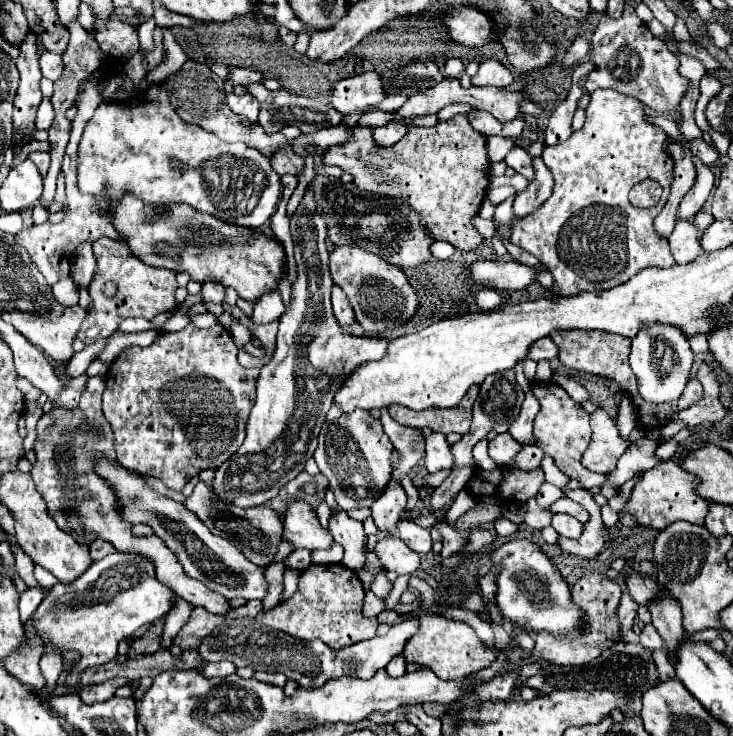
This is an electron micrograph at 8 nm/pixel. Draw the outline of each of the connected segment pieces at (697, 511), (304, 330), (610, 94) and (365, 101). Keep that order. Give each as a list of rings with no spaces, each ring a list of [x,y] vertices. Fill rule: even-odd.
[[[663,461],[663,463],[655,465],[653,469],[645,471],[643,479],[635,485],[635,489],[631,493],[627,511],[633,513],[641,525],[653,527],[659,531],[663,531],[665,527],[669,527],[675,521],[703,525],[703,519],[709,511],[711,501],[697,495],[697,491],[695,491],[697,485],[699,485],[699,477],[695,477],[691,471],[685,471],[671,461]]]
[[[307,195],[291,217],[291,233],[299,269],[293,283],[291,309],[281,315],[275,353],[257,379],[257,401],[247,421],[247,437],[235,457],[221,465],[211,481],[221,501],[243,509],[267,505],[283,485],[305,469],[305,461],[313,457],[317,447],[319,431],[339,381],[355,365],[383,357],[389,345],[389,339],[353,337],[339,329],[331,311],[333,279],[325,247],[327,225],[323,225],[323,219],[315,213],[315,201]]]
[[[597,89],[591,93],[585,125],[577,129],[565,143],[545,147],[541,157],[555,179],[553,195],[535,213],[531,213],[531,217],[523,217],[513,223],[511,243],[523,247],[549,267],[557,283],[553,293],[571,297],[579,291],[611,289],[623,281],[629,281],[647,265],[671,267],[675,263],[667,239],[661,237],[653,227],[653,219],[667,203],[669,185],[673,181],[673,159],[663,149],[665,139],[665,131],[647,121],[645,107],[639,103],[639,99],[615,93],[611,89]],[[643,179],[657,179],[663,187],[661,201],[651,209],[637,209],[627,199],[631,187]]]
[[[369,71],[369,73],[361,73],[345,81],[339,81],[333,89],[331,105],[339,113],[349,115],[355,111],[375,109],[385,97],[387,97],[387,91],[383,87],[381,75],[377,71]]]

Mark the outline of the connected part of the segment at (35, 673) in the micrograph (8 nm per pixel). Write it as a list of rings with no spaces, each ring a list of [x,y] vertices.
[[[34,635],[30,639],[25,639],[11,657],[3,661],[3,667],[17,677],[21,683],[25,683],[31,689],[41,689],[45,685],[45,677],[41,673],[39,661],[44,652],[41,639]]]

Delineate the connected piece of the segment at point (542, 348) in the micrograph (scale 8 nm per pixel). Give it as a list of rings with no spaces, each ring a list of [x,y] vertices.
[[[545,337],[545,339],[539,339],[535,347],[531,347],[531,353],[527,357],[533,361],[541,361],[541,359],[553,361],[557,355],[559,355],[559,347],[549,337]]]

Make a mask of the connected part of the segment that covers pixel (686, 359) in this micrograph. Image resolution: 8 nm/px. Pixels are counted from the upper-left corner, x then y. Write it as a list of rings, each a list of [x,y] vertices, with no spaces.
[[[651,325],[647,333],[637,333],[637,337],[631,343],[633,345],[631,345],[629,363],[637,377],[639,395],[655,405],[679,399],[689,381],[695,359],[687,337],[683,337],[679,329],[667,329],[667,325]]]

